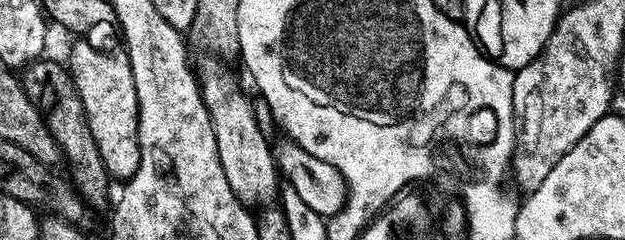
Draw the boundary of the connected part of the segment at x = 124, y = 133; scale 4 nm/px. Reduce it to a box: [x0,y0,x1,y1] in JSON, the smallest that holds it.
[69,40,139,180]

